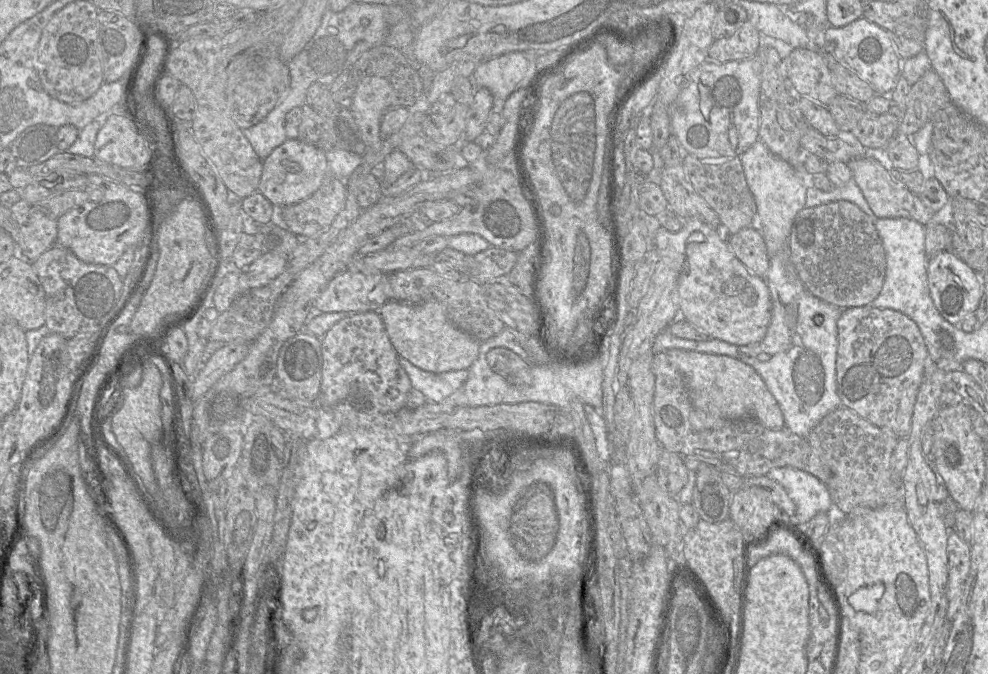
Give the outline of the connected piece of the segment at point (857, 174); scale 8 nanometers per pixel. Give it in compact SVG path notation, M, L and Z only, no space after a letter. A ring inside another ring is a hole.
M872 156L853 159L847 163L852 173L852 179L862 191L869 207L879 218L907 218L915 220L926 226L930 222L943 222L949 220L949 211L933 212L912 193L904 184L895 180L889 169L883 166Z

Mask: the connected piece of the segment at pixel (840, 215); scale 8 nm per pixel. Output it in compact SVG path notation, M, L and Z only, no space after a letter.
M840 200L801 209L793 220L788 248L805 288L832 305L865 306L882 290L887 267L882 238L871 217L852 202Z

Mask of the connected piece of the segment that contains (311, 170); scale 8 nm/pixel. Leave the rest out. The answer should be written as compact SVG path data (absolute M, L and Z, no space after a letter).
M287 139L264 159L258 191L274 205L293 205L313 195L328 174L326 152L311 144Z

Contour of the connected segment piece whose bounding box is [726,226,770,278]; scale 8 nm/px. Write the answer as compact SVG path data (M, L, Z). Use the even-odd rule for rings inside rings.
M752 227L733 233L726 240L735 256L755 275L764 278L770 260L762 234Z

